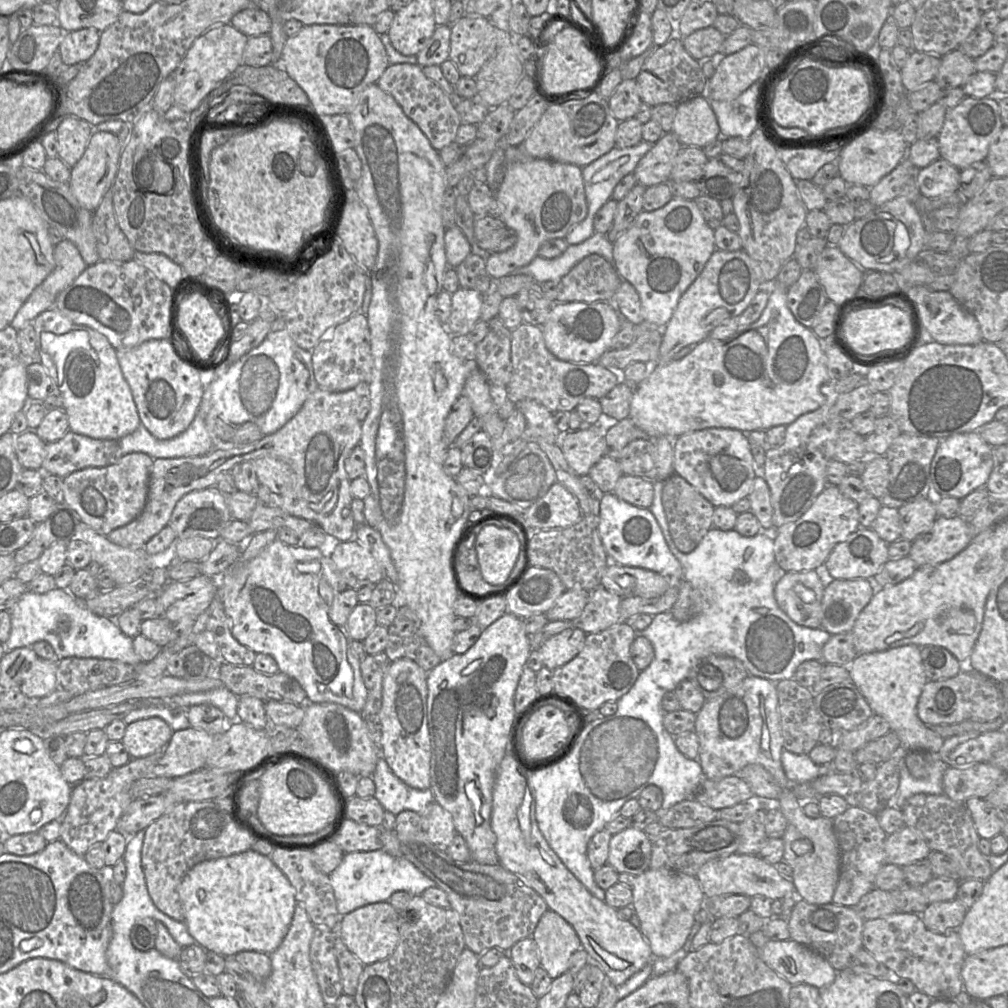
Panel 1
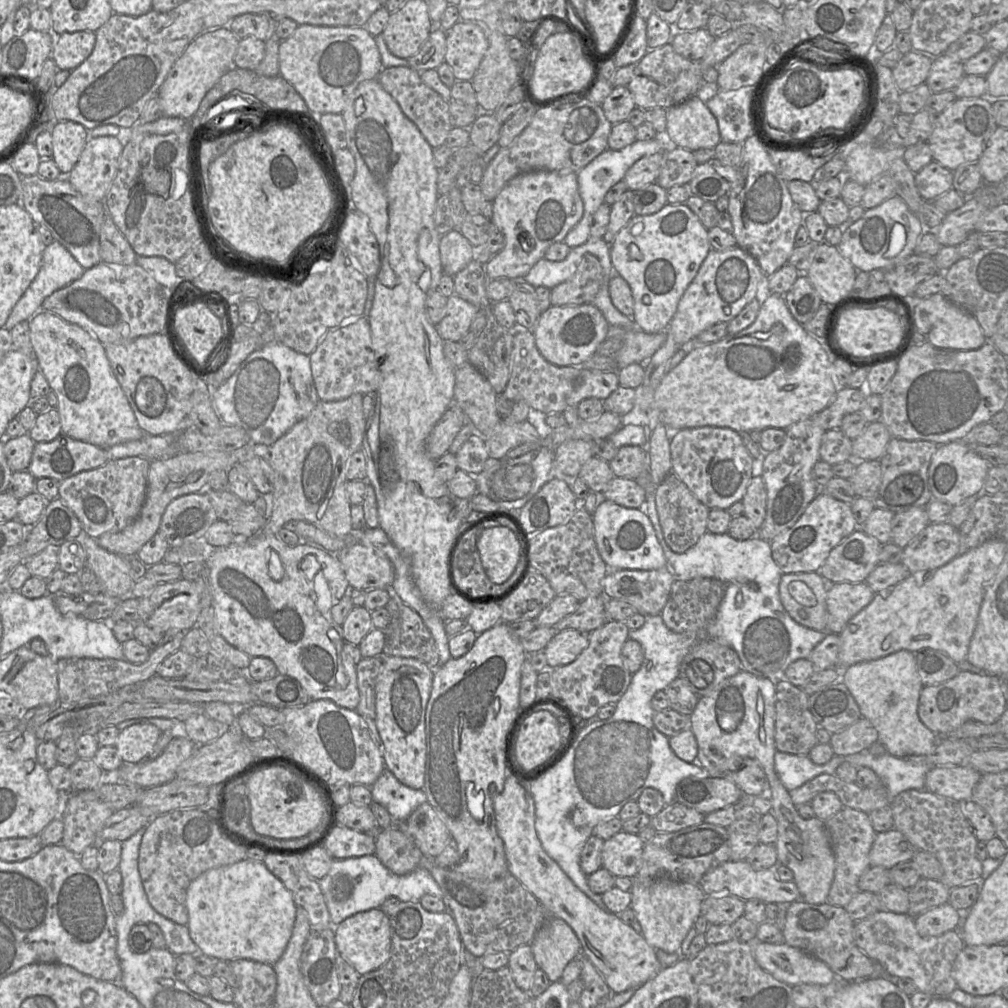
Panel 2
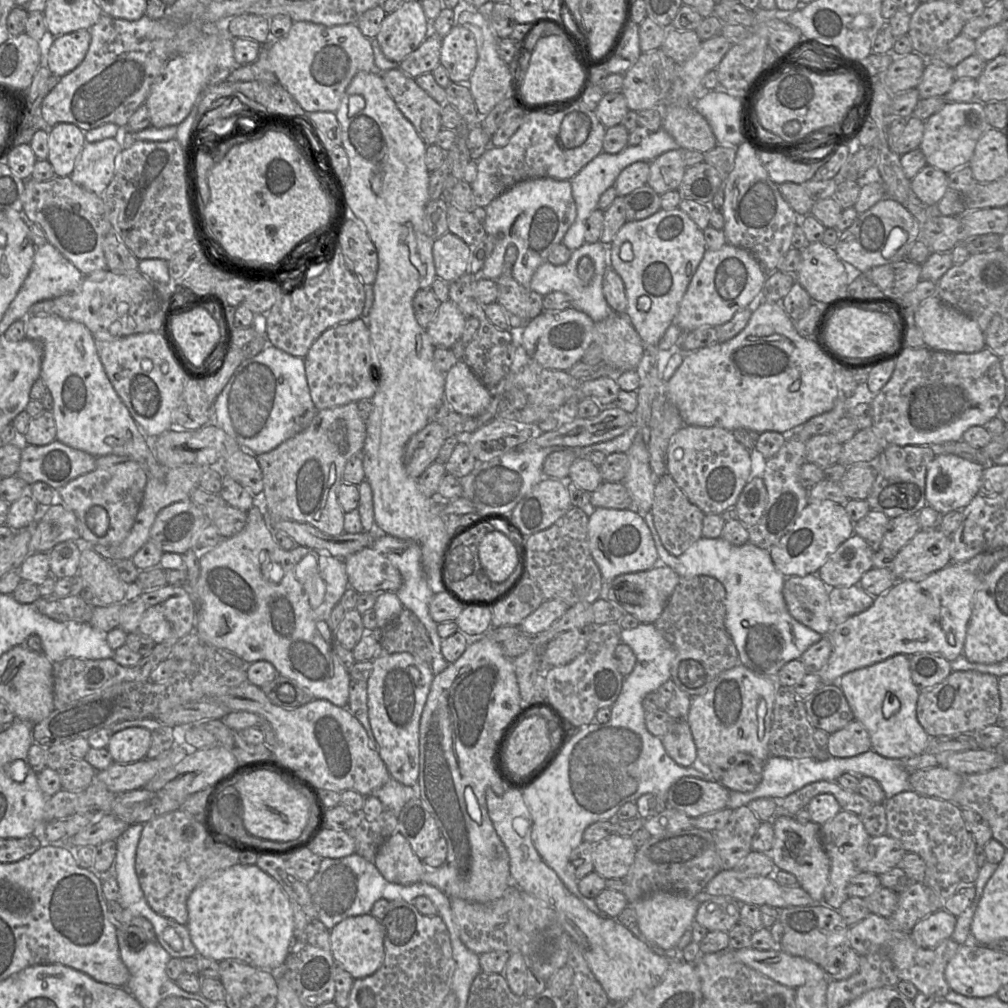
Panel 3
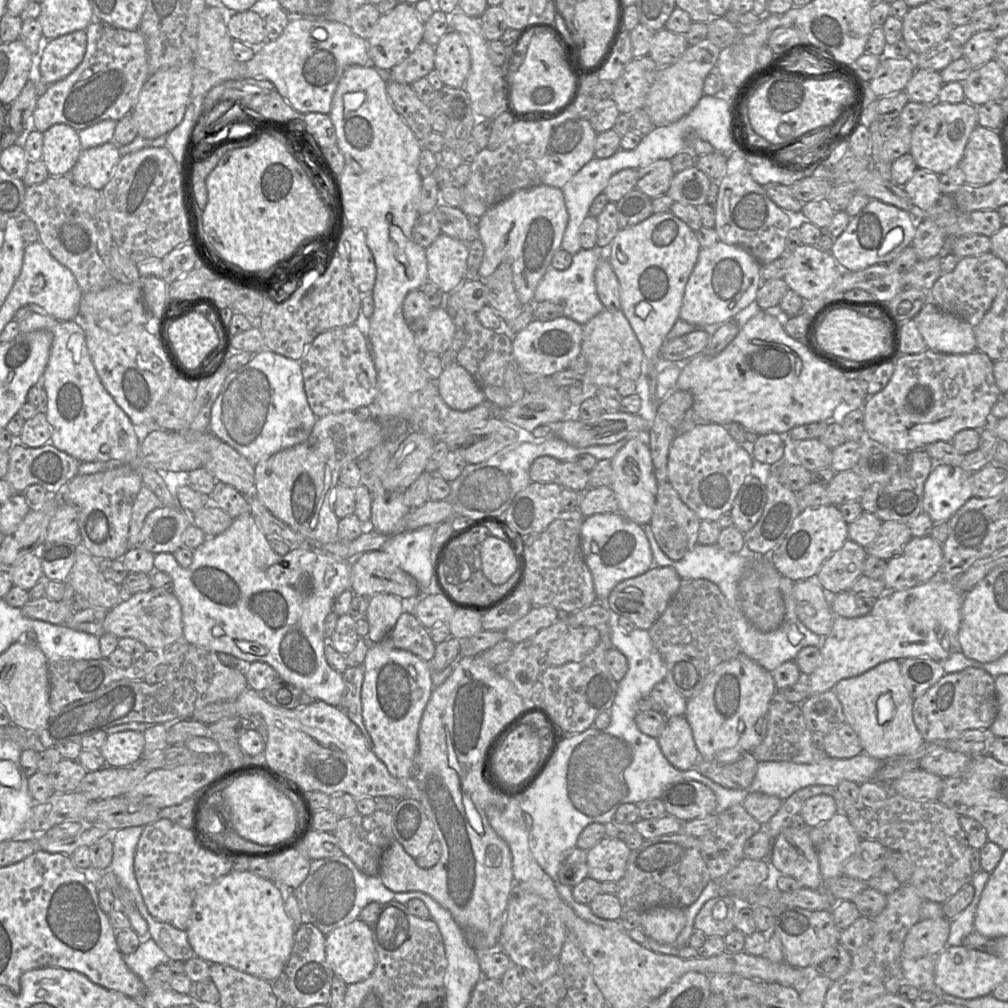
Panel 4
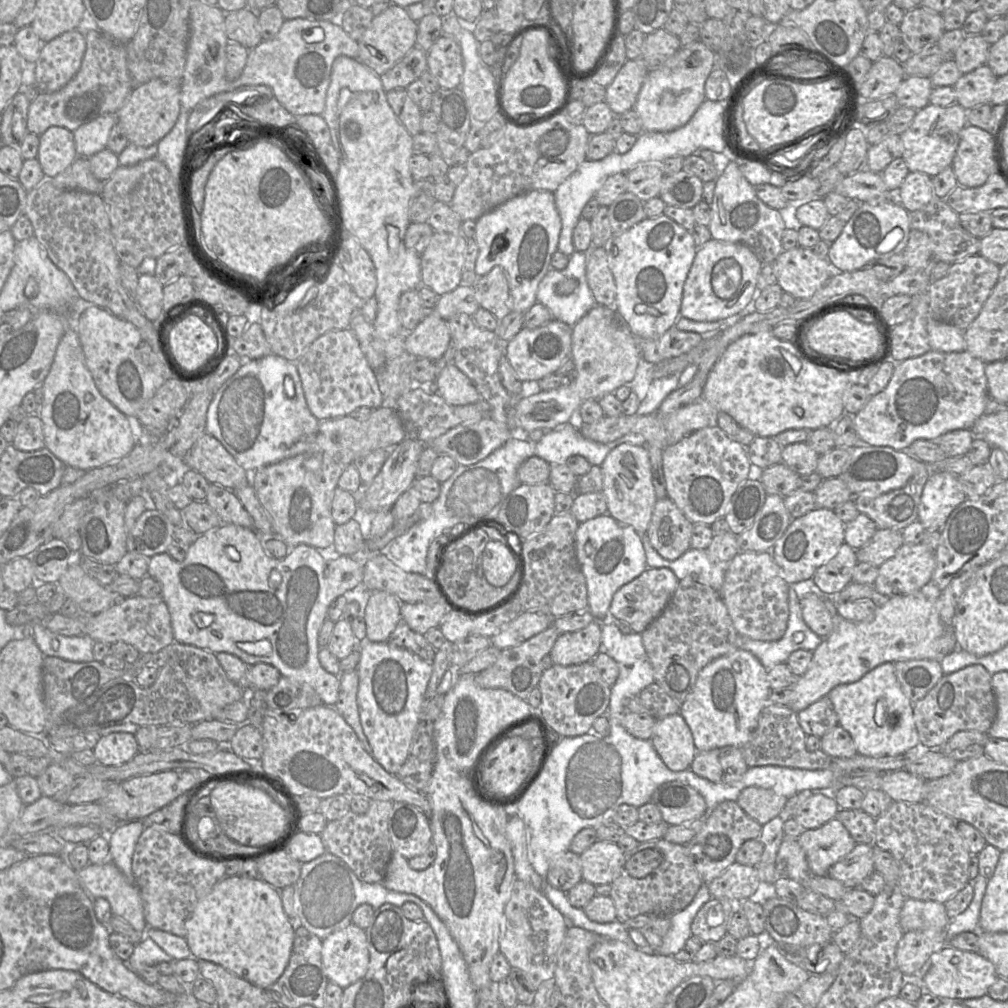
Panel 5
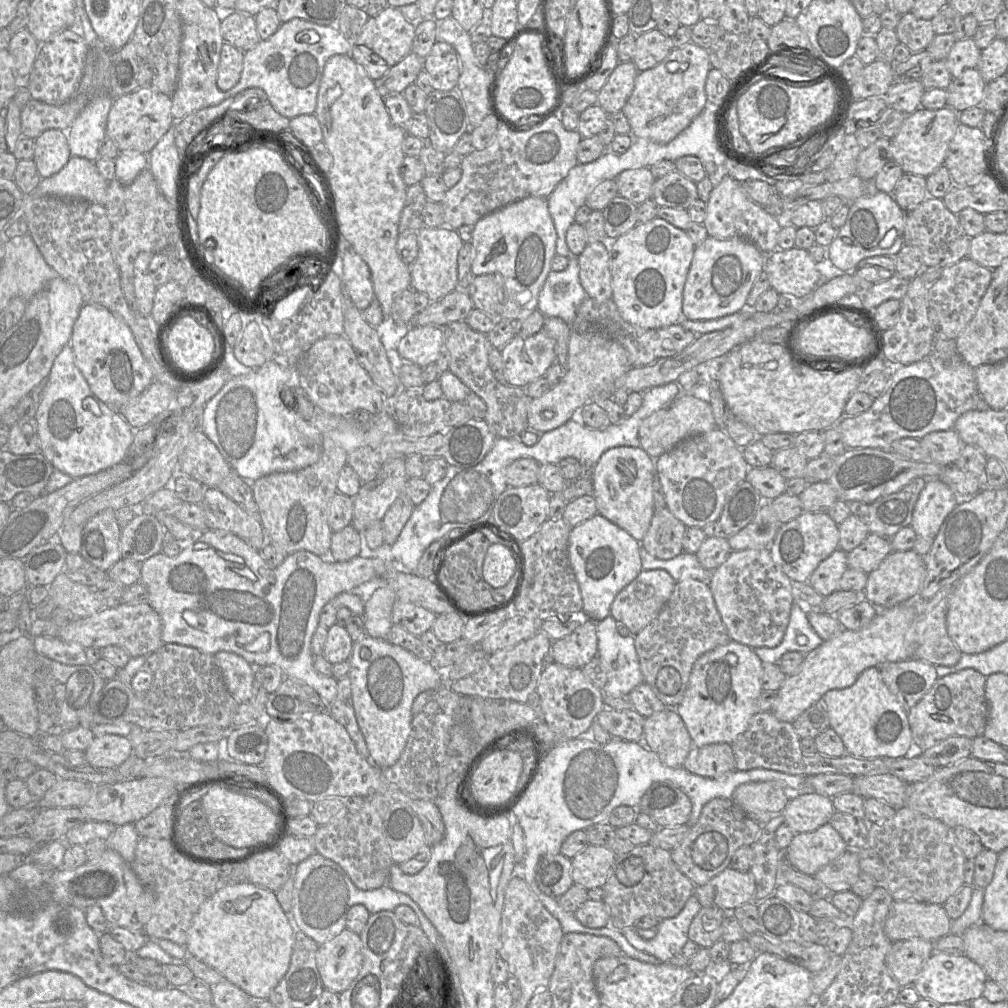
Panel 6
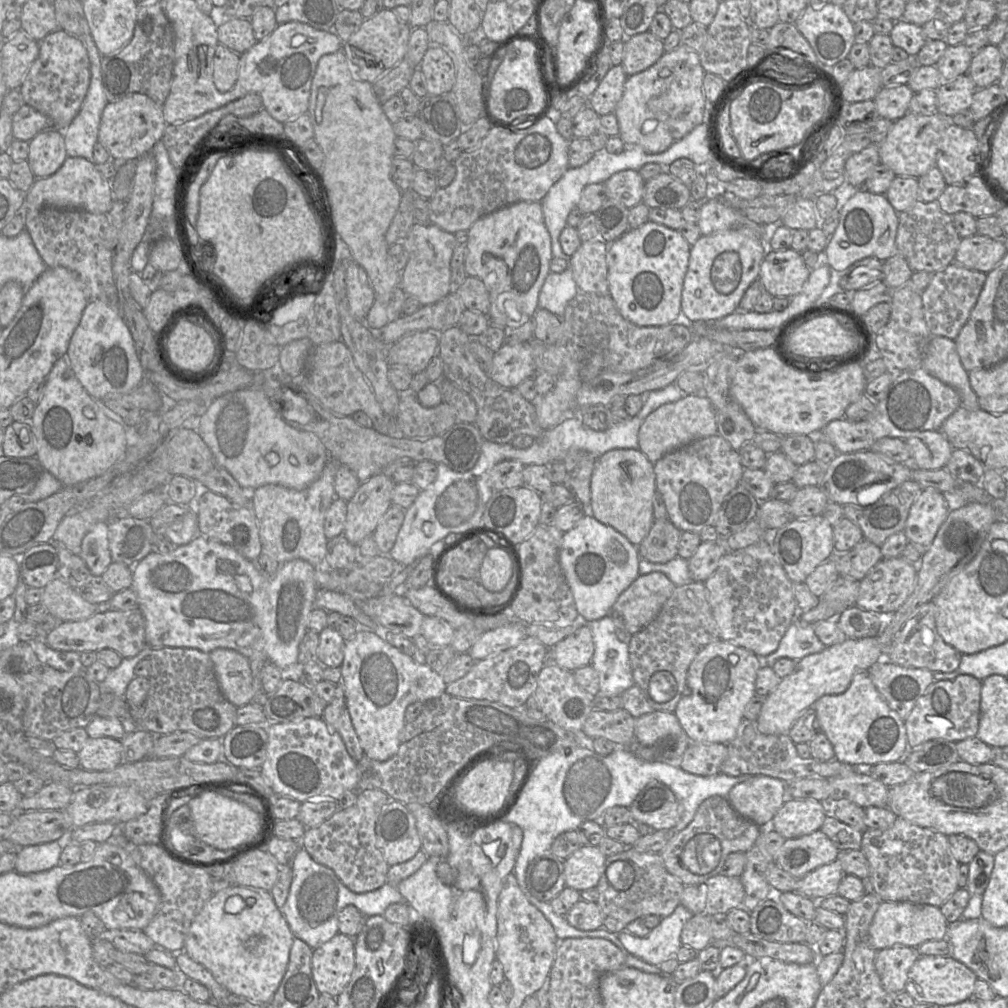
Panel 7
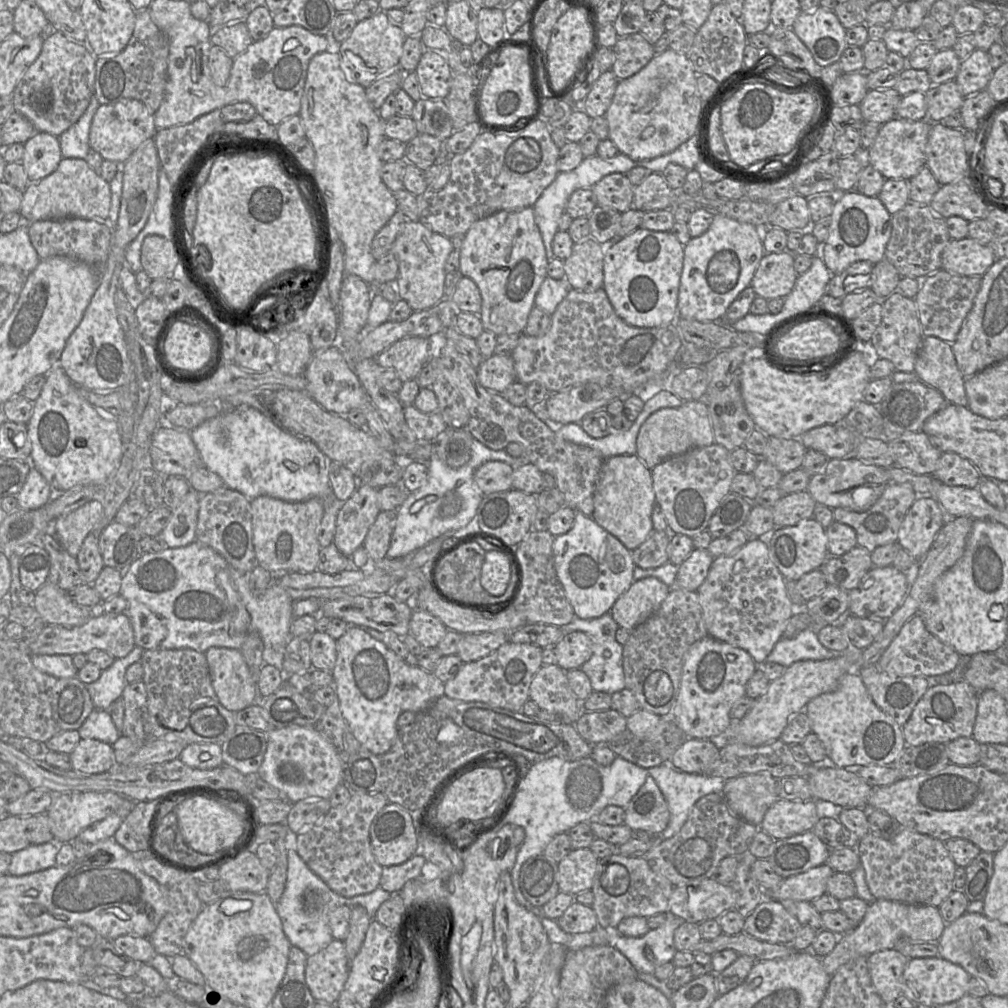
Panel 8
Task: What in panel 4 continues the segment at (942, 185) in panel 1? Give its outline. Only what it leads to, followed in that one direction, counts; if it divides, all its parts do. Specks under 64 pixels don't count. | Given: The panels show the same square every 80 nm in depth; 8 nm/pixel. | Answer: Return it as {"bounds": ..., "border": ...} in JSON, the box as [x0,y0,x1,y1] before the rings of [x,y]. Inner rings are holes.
{"bounds":[903,168,942,211],"border":[[[921,168],[914,172],[903,188],[913,205],[922,211],[929,210],[942,196],[939,175]]]}

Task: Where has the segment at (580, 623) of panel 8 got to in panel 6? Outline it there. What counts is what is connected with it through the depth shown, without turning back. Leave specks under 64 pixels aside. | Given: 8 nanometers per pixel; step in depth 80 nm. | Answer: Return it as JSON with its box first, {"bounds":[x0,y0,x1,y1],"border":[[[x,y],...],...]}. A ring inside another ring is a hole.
{"bounds":[597,614,644,698],"border":[[[609,614],[597,623],[597,657],[607,674],[607,683],[602,689],[604,698],[617,698],[628,695],[636,686],[644,682],[639,658],[635,648],[635,635],[623,637],[616,629],[616,620]]]}

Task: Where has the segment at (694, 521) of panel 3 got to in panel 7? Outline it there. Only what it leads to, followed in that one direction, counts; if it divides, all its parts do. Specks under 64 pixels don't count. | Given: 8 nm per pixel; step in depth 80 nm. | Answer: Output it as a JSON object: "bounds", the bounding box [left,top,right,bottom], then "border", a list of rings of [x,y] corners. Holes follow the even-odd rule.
{"bounds":[638,520,681,563],"border":[[[654,520],[651,529],[638,546],[641,558],[653,563],[666,563],[678,556],[678,545],[681,536],[670,520]]]}

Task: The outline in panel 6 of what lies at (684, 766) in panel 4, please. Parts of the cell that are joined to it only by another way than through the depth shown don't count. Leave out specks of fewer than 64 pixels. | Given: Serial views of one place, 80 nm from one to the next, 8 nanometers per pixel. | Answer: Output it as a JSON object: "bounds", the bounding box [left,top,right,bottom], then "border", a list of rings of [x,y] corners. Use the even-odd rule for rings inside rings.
{"bounds":[642,708,693,768],"border":[[[675,708],[646,717],[642,743],[671,768],[683,767],[693,747],[690,733]]]}

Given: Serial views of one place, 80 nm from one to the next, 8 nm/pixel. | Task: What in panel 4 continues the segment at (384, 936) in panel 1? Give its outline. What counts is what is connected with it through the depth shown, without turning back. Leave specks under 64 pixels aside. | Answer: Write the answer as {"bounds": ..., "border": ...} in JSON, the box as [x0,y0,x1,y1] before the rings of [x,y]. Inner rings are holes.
{"bounds":[326,919,377,985],"border":[[[360,919],[326,935],[326,961],[347,985],[367,979],[377,963],[371,926]]]}

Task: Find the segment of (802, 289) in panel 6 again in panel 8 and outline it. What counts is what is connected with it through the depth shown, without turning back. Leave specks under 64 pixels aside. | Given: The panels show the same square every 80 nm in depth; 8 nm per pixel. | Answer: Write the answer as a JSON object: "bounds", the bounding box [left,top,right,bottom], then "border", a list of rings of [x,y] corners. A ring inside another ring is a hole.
{"bounds":[750,251,798,300],"border":[[[790,251],[765,253],[755,271],[750,286],[757,296],[767,300],[785,298],[798,277],[794,269],[794,254]]]}

